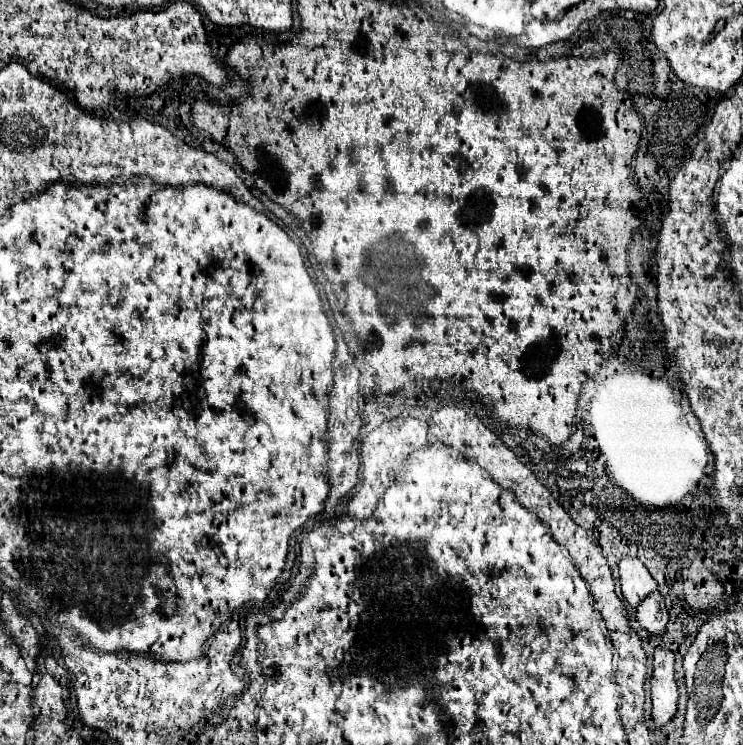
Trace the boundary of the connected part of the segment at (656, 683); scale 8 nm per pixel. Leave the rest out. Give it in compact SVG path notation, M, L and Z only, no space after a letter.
M657 647L653 653L653 679L651 679L651 701L653 701L653 721L657 725L667 725L677 711L679 687L675 679L675 655Z

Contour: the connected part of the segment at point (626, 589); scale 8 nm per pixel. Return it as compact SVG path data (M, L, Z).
M625 555L619 561L619 583L625 601L635 609L651 591L657 589L655 579L649 575L647 567L637 559Z

